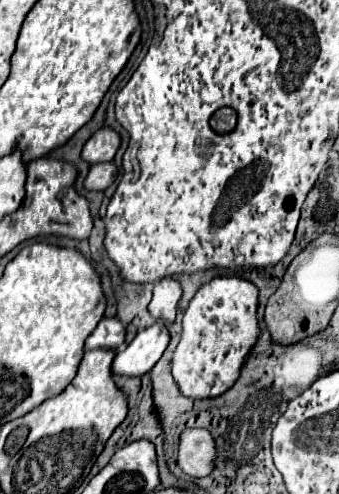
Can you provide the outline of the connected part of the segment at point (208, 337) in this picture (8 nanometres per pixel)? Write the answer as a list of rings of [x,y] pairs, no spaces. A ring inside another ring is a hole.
[[[215,277],[199,287],[185,311],[181,341],[171,359],[171,373],[181,395],[193,401],[215,399],[235,385],[251,347],[261,335],[257,307],[259,289],[247,279]]]

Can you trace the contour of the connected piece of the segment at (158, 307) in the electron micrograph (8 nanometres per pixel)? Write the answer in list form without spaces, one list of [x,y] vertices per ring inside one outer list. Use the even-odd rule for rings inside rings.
[[[163,279],[163,283],[157,283],[153,289],[153,301],[149,303],[149,313],[155,319],[163,319],[171,323],[177,315],[177,303],[181,295],[183,289],[175,279]]]

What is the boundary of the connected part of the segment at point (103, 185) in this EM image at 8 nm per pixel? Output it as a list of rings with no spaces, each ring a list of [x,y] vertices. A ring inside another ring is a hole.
[[[113,161],[93,165],[85,179],[85,189],[87,191],[105,191],[115,181],[115,173],[117,173],[117,165]]]

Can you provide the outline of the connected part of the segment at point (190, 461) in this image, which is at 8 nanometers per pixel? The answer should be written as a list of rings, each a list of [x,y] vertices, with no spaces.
[[[187,429],[181,435],[179,467],[191,477],[205,477],[215,465],[215,439],[207,429]]]

